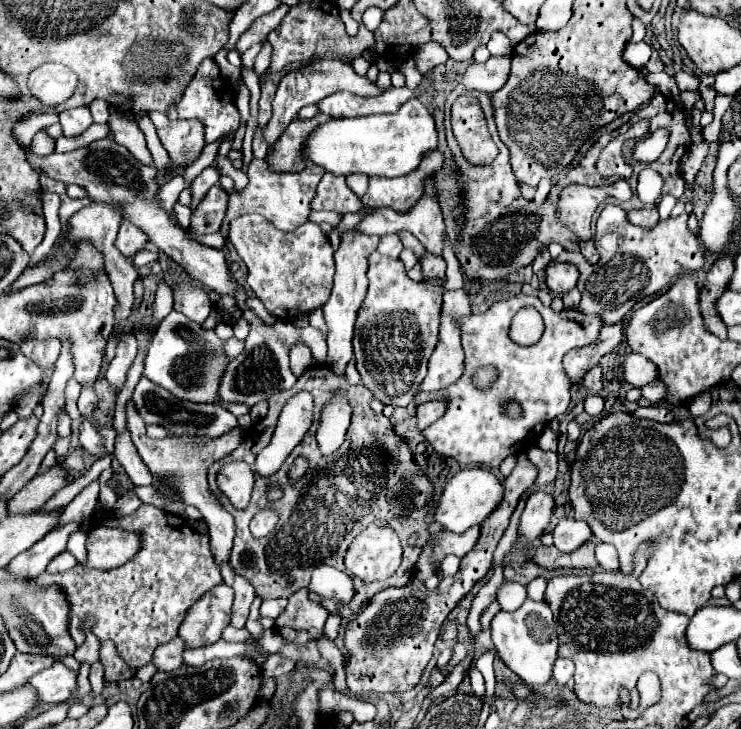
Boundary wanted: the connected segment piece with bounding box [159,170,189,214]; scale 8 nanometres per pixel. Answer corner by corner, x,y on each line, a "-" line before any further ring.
179,170
169,182
165,182
161,186
161,192
159,192
159,202
163,204
163,208
167,208
167,212
173,214
173,204
177,202
181,190
189,188
189,182
183,178
183,172

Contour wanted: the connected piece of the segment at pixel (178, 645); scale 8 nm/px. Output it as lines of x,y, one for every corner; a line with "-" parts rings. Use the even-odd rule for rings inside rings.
175,636
171,642
159,646
155,652
153,652
153,664
157,666
157,670
161,672
167,672
171,668
179,668
181,666
181,654
185,650
185,644
179,636

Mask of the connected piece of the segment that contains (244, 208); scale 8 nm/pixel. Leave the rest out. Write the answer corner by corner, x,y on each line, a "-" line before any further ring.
253,160
247,168
247,176
249,176
249,184
245,190
241,192
233,192
229,196
229,204
227,204
227,216
221,224
221,232
227,236
229,232
229,222
233,218
239,218
243,214
251,214
257,212
261,216
265,216
269,222
275,224
275,228
289,232
299,228
299,224
303,224
309,214
311,214
311,206
309,202
315,196
315,188
319,184
319,180
323,178
323,170
317,168
315,164
305,166
305,170
297,172
297,174
289,174
289,172
273,172
269,170
265,160

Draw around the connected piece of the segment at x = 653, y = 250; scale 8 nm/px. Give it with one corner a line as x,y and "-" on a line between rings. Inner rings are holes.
607,204
603,208
603,212
599,214
599,220
597,220
595,246
597,246
597,250
601,254
597,264
589,264
583,256
579,256
575,252
567,252
567,250
563,250
557,260
559,262
569,262
579,270
577,288
583,294
581,304
579,304
579,312
599,316
603,320
603,324
619,324
623,320
623,316
635,308
637,302
641,302
643,298
647,298
647,296
651,296
651,294
655,294
655,292
659,292
663,288
667,288
677,276
701,270
701,266
705,262
705,248
699,244
697,236
693,236
689,232
687,214
681,214
679,218
669,218
665,222
659,222
655,228
647,230
647,228
633,226
627,220
627,214
625,214
625,210
621,206

